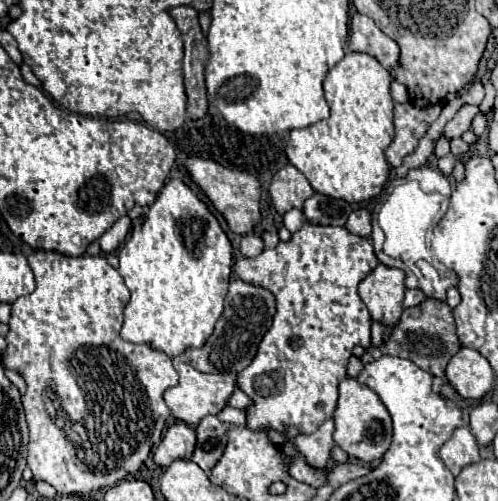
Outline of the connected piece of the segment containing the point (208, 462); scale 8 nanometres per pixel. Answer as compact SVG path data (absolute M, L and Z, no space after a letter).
M206 416L198 422L194 428L198 442L192 456L192 462L196 462L204 472L210 472L216 462L220 460L228 438L226 438L226 424L222 424L216 416Z

